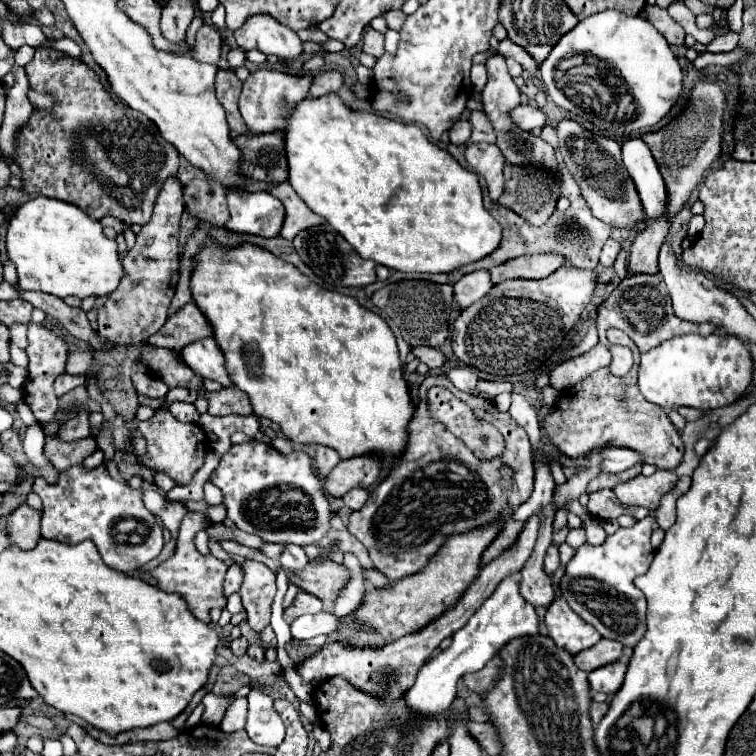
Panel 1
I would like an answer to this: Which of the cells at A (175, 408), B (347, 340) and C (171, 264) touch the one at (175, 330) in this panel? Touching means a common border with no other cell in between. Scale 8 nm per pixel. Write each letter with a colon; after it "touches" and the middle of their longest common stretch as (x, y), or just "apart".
A: apart
B: touches (204, 316)
C: touches (158, 330)

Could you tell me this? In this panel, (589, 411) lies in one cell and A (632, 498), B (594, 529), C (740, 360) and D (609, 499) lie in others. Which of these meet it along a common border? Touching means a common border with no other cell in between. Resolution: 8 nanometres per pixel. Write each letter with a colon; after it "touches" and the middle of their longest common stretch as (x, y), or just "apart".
A: touches (666, 469)
B: apart
C: touches (643, 395)
D: apart

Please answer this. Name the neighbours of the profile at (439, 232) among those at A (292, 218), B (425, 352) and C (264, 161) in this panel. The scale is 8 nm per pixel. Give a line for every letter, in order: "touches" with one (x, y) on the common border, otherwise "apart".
A: touches (306, 203)
B: apart
C: touches (285, 155)

